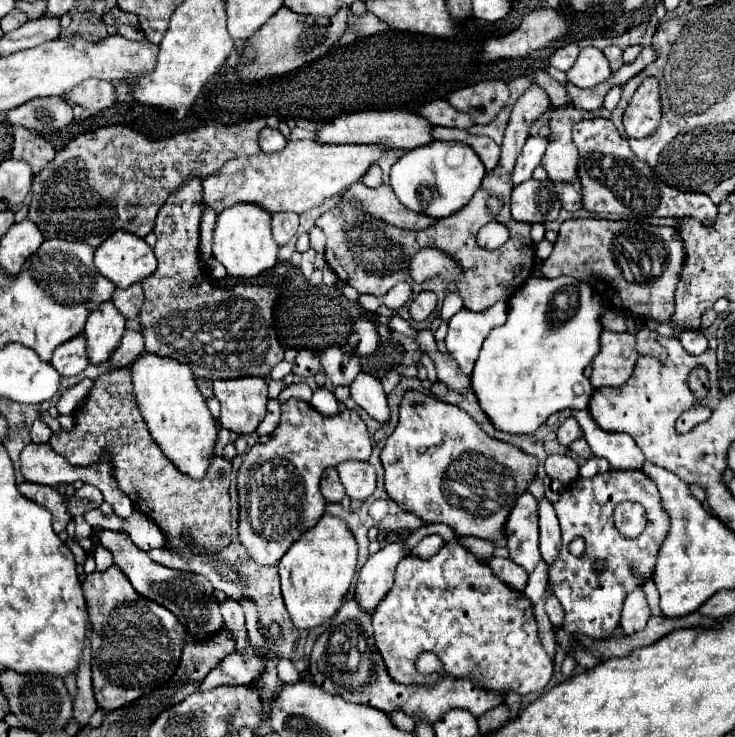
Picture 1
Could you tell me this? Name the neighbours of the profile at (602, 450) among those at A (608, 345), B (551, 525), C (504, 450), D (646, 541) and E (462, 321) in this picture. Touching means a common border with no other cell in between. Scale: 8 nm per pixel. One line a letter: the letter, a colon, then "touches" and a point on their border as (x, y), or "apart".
A: apart
B: apart
C: apart
D: touches (625, 469)
E: apart

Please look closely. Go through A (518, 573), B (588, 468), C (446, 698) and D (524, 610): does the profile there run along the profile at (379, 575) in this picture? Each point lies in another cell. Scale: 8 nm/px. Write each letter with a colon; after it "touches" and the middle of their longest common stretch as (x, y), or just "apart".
A: apart
B: apart
C: touches (360, 606)
D: touches (392, 584)

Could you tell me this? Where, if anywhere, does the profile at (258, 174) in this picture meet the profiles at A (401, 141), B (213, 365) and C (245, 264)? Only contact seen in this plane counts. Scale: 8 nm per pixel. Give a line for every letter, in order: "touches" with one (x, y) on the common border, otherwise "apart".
A: touches (351, 143)
B: touches (201, 192)
C: touches (247, 203)

